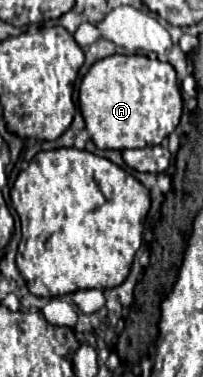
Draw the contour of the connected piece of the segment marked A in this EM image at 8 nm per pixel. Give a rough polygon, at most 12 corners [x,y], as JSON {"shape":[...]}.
{"shape":[[97,61],[79,87],[99,149],[159,145],[183,111],[175,69]]}

